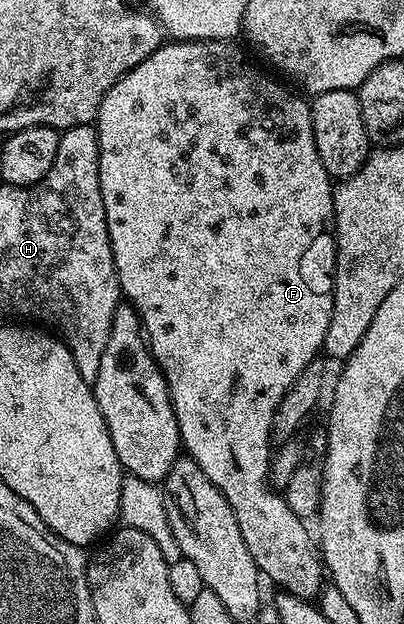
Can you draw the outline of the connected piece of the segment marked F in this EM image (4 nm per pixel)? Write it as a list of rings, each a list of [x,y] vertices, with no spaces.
[[[190,39],[187,41],[168,41],[159,47],[154,53],[150,53],[150,57],[146,61],[142,61],[134,69],[130,69],[122,78],[115,83],[110,89],[110,93],[106,93],[106,97],[102,101],[102,105],[96,114],[95,128],[98,137],[98,145],[100,146],[100,160],[98,161],[98,169],[100,170],[100,188],[102,189],[102,205],[106,209],[106,225],[110,233],[110,245],[114,253],[114,265],[116,266],[116,276],[120,282],[120,294],[125,300],[136,310],[140,318],[140,324],[144,326],[144,336],[148,339],[148,347],[152,350],[152,356],[156,358],[156,363],[160,366],[160,372],[164,374],[164,380],[168,386],[168,392],[172,398],[172,408],[176,414],[176,420],[180,426],[180,442],[183,450],[187,452],[190,458],[198,464],[202,469],[202,473],[206,473],[206,477],[210,477],[210,481],[214,481],[214,485],[226,497],[226,501],[230,501],[230,509],[234,509],[234,513],[238,517],[238,529],[242,529],[242,541],[246,541],[246,549],[250,549],[250,557],[254,557],[256,569],[260,572],[265,580],[268,579],[272,583],[277,583],[280,591],[290,593],[294,597],[300,597],[309,601],[315,600],[320,592],[326,586],[326,568],[317,540],[308,532],[309,524],[305,520],[300,519],[294,513],[294,509],[290,509],[290,505],[284,500],[283,494],[277,493],[270,486],[270,444],[272,443],[272,418],[278,409],[278,405],[282,401],[282,397],[290,389],[290,385],[294,385],[303,371],[309,367],[321,354],[324,346],[324,338],[326,337],[326,328],[330,325],[330,313],[332,312],[332,281],[336,277],[336,233],[334,224],[336,214],[334,213],[334,201],[332,193],[334,190],[334,180],[329,175],[326,165],[322,165],[322,157],[318,157],[318,145],[314,141],[314,129],[312,128],[312,109],[309,100],[303,94],[297,93],[295,90],[287,91],[283,87],[285,84],[279,78],[271,79],[268,75],[263,75],[258,68],[252,63],[244,60],[242,52],[236,48],[237,44],[232,41],[223,39]]]

